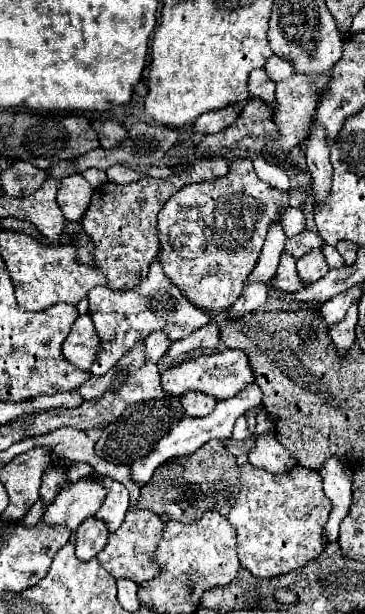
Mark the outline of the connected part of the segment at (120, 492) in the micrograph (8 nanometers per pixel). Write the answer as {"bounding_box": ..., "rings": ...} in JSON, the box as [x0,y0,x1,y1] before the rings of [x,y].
{"bounding_box":[90,473,128,534],"rings":[[[94,473],[94,475],[90,475],[90,479],[94,479],[96,483],[100,483],[106,489],[106,499],[98,513],[95,514],[95,518],[104,521],[112,534],[122,524],[124,513],[128,509],[128,489],[124,485],[120,485],[118,481],[112,481],[110,477],[104,477],[104,475]]]}

